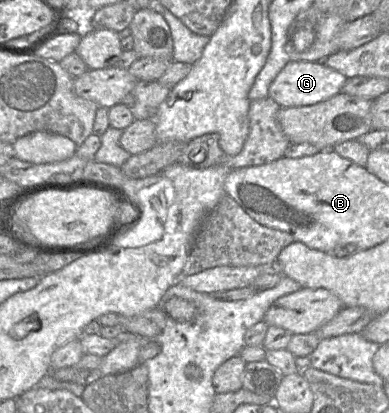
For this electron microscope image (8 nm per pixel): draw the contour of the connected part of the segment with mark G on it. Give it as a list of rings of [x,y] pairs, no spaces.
[[[289,61],[271,83],[268,97],[281,108],[310,106],[341,93],[346,80],[346,76],[326,66],[323,61]]]

